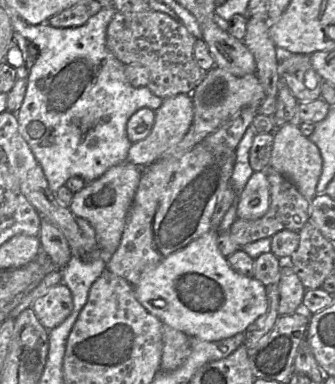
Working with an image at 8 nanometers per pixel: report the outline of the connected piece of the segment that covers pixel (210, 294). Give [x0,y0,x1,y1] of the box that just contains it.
[133,187,268,341]

